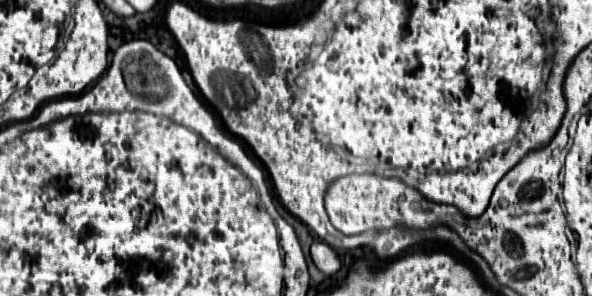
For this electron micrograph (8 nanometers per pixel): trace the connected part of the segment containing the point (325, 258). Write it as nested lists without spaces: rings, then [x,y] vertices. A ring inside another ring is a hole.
[[[314,241],[312,243],[312,249],[310,249],[310,255],[312,255],[312,261],[314,265],[324,273],[324,275],[334,275],[338,269],[340,269],[340,259],[336,255],[336,251],[322,243],[322,241]]]

